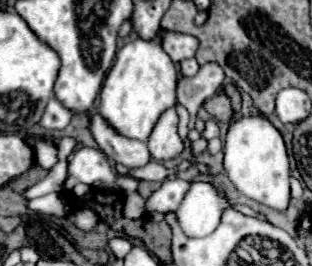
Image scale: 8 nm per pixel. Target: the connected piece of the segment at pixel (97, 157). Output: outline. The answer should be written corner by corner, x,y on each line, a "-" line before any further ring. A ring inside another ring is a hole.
82,148
76,152
74,160
68,166
68,178
64,182
64,190
72,192
74,184
84,182
88,186
100,190
114,190
118,174
106,154
98,148

